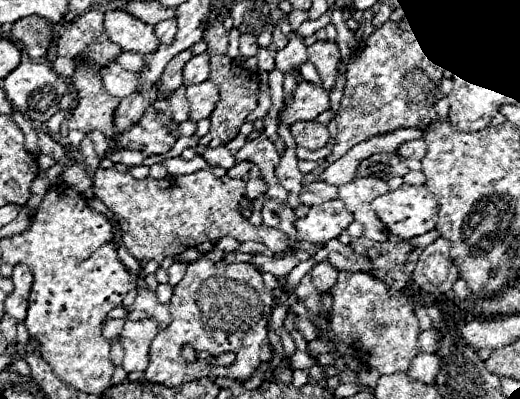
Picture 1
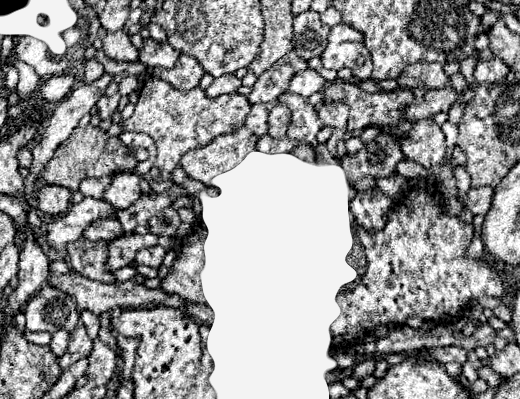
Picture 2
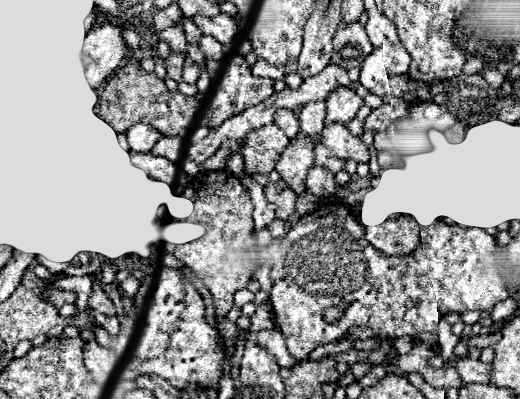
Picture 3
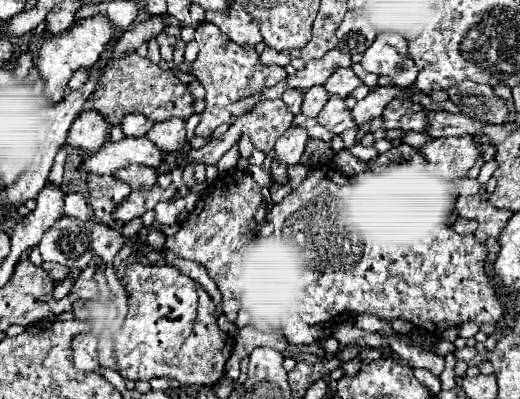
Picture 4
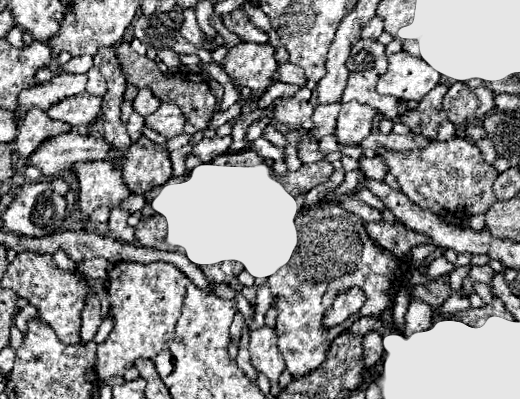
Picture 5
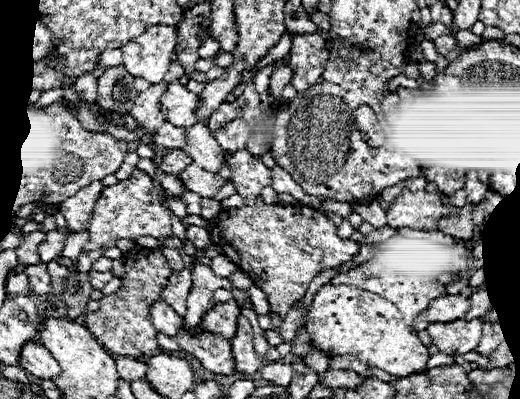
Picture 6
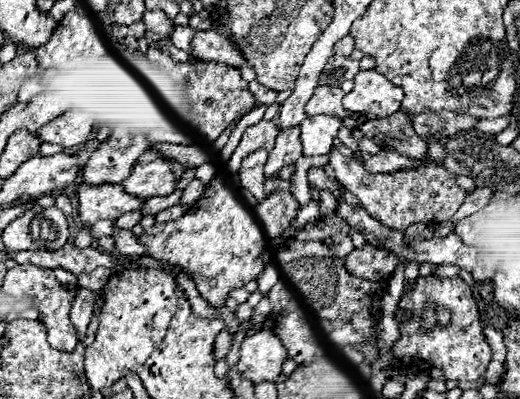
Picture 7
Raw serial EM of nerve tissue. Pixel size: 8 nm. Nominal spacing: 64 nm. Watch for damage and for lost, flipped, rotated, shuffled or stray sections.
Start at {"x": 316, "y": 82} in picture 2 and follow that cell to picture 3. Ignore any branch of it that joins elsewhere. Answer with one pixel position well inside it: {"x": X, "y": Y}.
{"x": 341, "y": 109}

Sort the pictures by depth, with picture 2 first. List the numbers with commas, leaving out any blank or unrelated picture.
2, 4, 3, 6, 7, 5, 1

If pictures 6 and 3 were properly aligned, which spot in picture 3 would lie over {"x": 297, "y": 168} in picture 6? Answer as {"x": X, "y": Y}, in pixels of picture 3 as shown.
{"x": 296, "y": 246}

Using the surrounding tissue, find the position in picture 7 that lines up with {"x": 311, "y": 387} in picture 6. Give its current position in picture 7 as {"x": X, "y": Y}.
{"x": 70, "y": 272}

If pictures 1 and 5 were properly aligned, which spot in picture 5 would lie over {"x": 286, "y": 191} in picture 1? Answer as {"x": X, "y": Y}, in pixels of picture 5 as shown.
{"x": 302, "y": 126}

